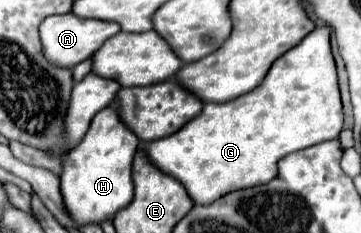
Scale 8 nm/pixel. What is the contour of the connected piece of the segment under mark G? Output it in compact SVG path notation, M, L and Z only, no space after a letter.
M318 27L272 63L262 85L228 103L206 103L202 113L182 129L158 141L140 143L138 149L156 169L180 181L198 205L212 203L228 191L272 181L278 159L336 139L340 131L342 103L330 53L330 29Z

